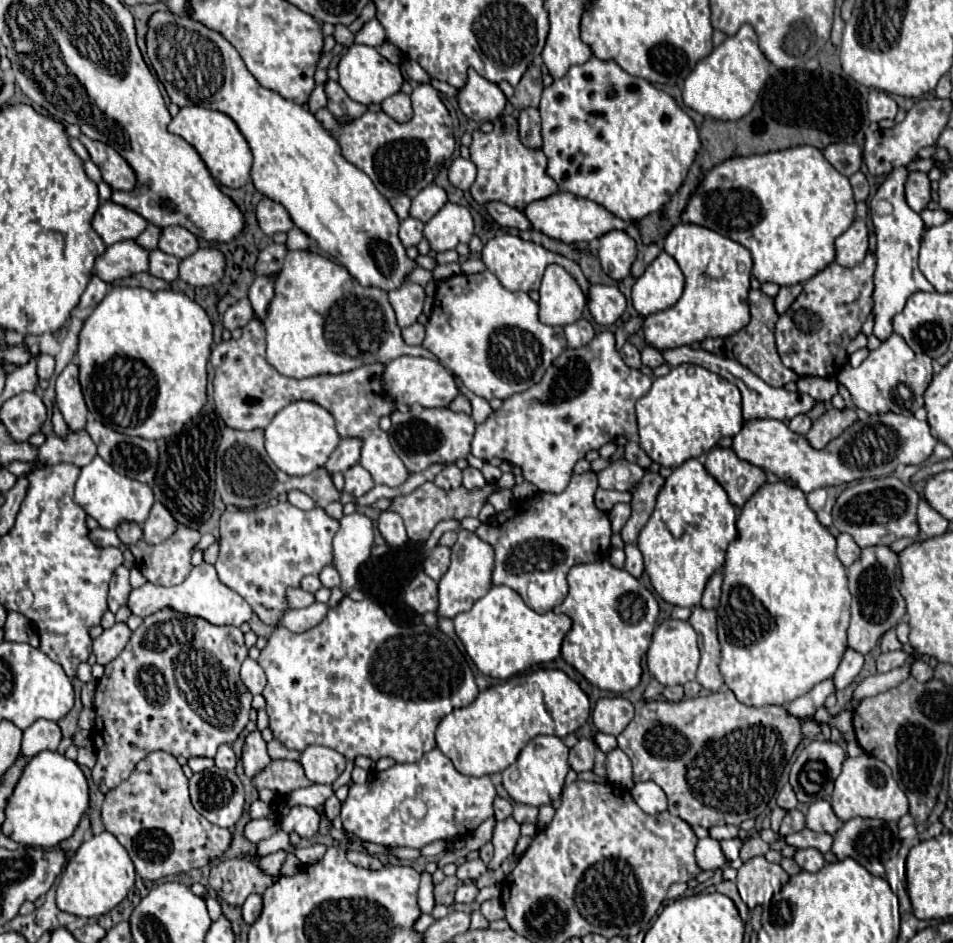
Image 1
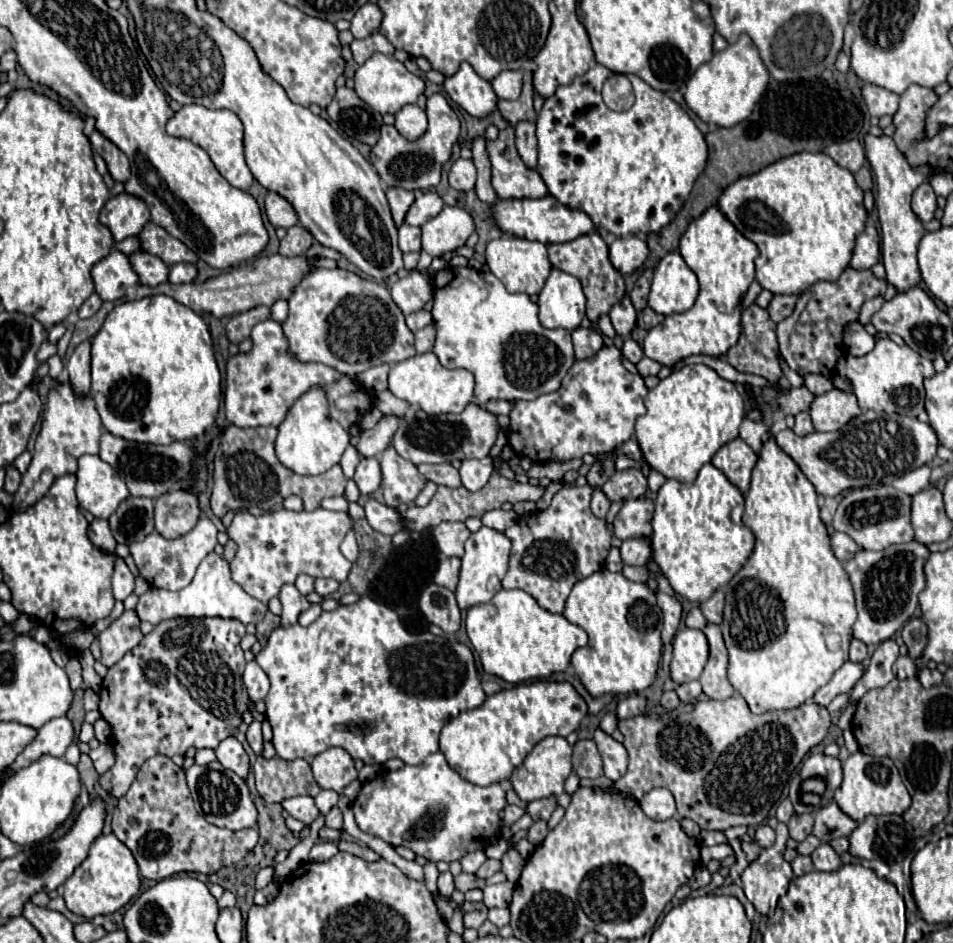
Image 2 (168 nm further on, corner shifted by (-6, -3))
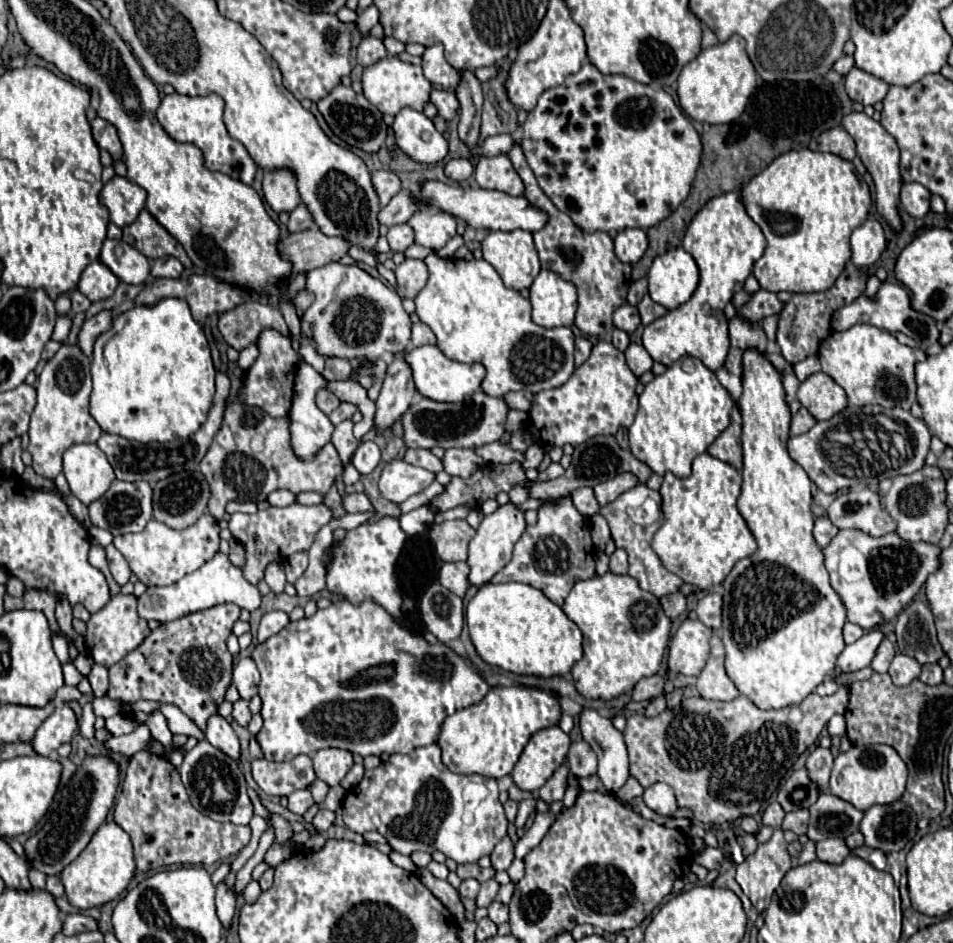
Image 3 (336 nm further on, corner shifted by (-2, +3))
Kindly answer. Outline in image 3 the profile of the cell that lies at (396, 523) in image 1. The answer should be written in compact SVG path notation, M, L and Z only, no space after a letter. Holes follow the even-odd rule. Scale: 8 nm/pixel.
M350 493L344 499L344 509L348 513L368 513L368 511L372 511L372 503L366 497L366 493Z

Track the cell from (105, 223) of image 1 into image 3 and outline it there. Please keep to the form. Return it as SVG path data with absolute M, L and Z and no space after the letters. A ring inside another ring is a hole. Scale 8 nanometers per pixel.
M112 177L100 191L100 205L110 211L110 221L118 227L126 227L144 209L146 191L126 177Z

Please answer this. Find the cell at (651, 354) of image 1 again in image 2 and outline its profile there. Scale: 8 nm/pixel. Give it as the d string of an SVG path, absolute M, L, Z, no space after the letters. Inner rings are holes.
M642 357L642 359L636 363L636 369L638 369L638 373L640 373L642 377L646 377L646 375L658 375L660 363L656 363L656 361L648 359L648 357Z

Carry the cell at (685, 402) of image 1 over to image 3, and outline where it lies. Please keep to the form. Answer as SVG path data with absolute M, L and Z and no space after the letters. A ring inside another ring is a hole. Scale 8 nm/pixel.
M682 357L644 387L640 409L628 429L630 451L658 475L672 471L676 477L688 477L694 457L704 453L730 425L732 409L734 401L714 371L696 357Z

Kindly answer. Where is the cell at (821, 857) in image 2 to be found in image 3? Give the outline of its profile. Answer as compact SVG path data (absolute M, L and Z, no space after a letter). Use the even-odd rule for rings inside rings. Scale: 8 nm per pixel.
M822 839L816 843L816 855L818 861L824 863L842 863L844 857L850 853L846 843L842 839Z

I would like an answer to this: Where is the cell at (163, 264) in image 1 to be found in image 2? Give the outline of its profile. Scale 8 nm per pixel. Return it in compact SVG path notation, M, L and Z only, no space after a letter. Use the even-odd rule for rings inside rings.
M136 251L136 253L128 255L128 259L130 259L134 273L140 277L142 285L156 287L156 285L168 281L168 265L164 265L164 261L160 261L160 257L152 257L150 253Z

